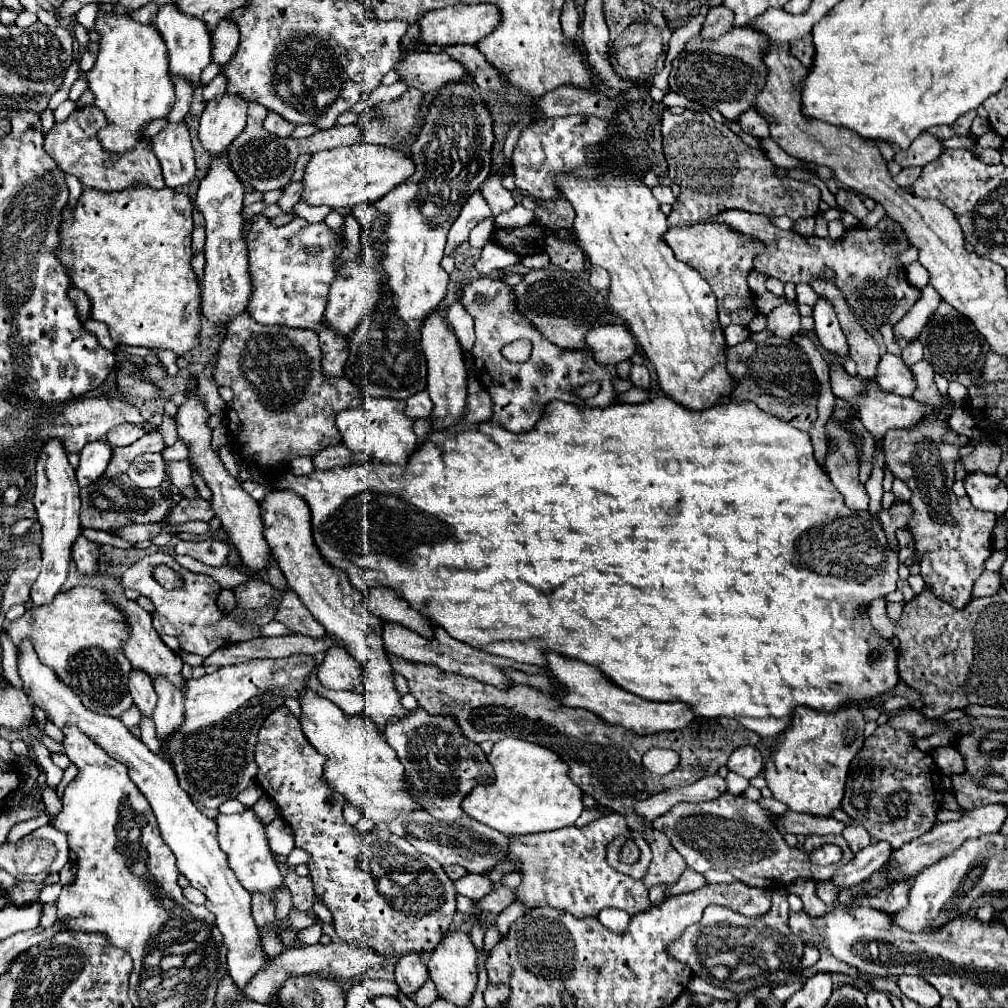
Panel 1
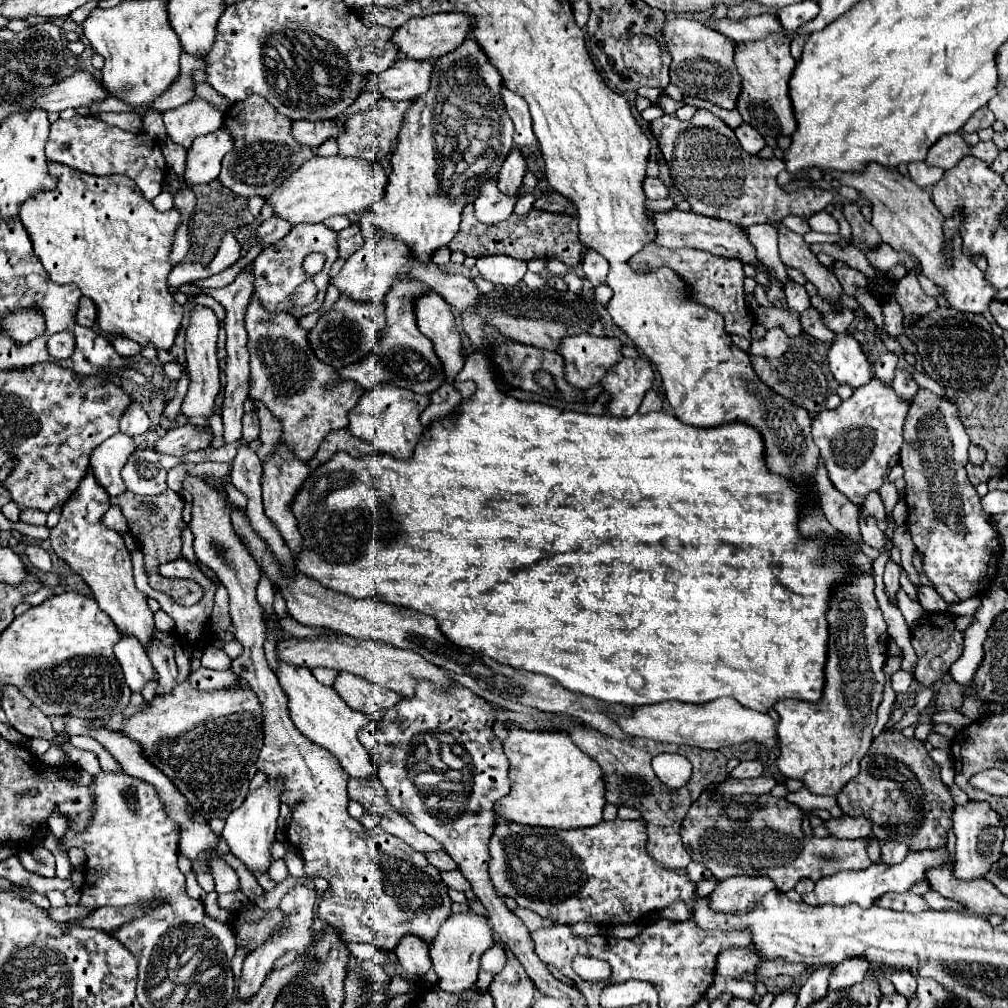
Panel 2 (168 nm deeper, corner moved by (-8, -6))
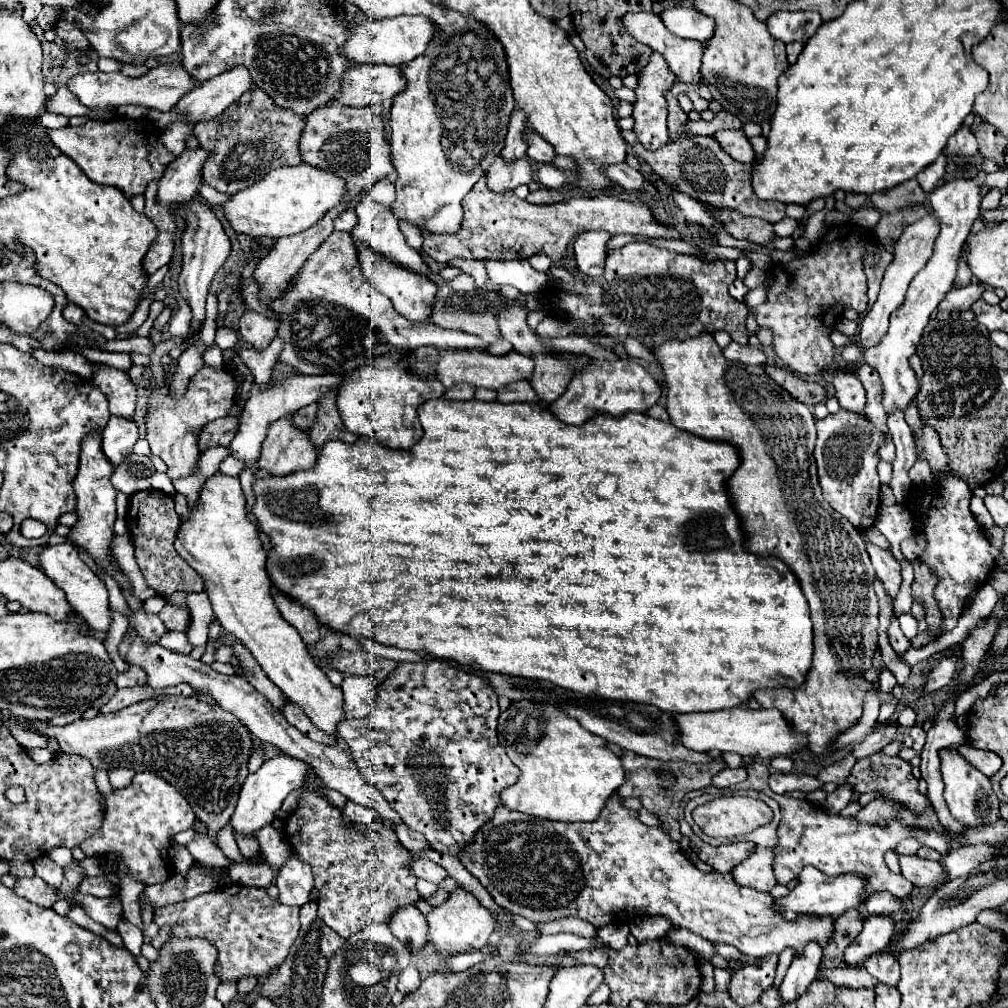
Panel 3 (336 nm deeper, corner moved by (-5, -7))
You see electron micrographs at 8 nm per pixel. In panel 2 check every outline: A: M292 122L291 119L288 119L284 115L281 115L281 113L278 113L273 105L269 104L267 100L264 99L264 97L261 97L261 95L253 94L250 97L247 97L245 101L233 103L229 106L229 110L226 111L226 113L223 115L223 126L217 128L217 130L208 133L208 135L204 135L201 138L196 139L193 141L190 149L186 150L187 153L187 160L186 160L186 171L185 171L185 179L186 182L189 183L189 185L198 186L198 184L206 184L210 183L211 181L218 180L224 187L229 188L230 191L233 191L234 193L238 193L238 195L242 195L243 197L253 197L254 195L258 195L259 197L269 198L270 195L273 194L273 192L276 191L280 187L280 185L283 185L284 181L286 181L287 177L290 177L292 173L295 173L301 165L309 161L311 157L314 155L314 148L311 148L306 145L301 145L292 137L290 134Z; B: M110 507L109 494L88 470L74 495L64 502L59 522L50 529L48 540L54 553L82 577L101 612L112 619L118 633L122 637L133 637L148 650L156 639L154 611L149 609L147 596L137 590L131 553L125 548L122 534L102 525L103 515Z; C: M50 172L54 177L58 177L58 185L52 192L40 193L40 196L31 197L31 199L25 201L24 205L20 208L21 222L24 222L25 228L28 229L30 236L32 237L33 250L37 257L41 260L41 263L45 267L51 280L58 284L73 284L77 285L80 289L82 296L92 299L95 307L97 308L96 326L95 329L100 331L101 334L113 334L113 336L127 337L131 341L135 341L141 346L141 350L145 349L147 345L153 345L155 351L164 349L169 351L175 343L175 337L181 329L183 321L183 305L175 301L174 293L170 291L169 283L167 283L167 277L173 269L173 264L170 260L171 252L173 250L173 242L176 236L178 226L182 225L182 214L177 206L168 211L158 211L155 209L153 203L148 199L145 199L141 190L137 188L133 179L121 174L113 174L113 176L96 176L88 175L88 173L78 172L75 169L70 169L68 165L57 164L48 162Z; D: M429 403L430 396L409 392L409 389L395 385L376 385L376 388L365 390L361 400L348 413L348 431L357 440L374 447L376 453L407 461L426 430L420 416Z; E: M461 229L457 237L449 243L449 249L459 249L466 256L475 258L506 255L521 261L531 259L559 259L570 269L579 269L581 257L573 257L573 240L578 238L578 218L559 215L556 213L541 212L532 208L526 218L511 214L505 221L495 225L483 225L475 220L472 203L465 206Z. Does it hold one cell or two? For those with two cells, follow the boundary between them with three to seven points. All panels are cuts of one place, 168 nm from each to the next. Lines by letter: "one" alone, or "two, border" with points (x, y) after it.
A: two, border (223, 127), (231, 132), (234, 145), (221, 161), (218, 179)
B: one
C: one
D: one
E: one

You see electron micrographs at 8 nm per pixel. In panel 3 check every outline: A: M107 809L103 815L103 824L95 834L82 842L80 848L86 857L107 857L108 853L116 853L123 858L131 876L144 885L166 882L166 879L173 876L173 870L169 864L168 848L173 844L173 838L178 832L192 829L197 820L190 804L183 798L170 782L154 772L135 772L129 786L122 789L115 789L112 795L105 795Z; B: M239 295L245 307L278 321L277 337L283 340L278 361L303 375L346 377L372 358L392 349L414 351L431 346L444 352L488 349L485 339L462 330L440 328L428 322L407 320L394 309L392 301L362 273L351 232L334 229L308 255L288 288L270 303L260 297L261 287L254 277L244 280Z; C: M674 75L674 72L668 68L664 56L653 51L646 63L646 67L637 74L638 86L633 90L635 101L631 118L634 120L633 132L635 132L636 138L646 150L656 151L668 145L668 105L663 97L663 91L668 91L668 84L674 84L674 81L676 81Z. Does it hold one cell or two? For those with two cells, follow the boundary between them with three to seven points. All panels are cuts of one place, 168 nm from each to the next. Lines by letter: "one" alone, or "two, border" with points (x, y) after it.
A: one
B: one
C: one

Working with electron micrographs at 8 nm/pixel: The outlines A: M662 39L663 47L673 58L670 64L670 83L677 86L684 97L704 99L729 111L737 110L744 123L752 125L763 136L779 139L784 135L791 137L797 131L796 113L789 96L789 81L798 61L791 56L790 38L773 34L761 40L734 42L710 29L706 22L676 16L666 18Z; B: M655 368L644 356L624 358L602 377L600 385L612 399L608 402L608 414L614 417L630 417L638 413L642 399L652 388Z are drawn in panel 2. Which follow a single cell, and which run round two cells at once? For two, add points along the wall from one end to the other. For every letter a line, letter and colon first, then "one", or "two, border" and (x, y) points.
A: two, border (736, 42), (734, 46), (734, 64), (742, 79), (742, 88), (736, 100), (736, 109)
B: one

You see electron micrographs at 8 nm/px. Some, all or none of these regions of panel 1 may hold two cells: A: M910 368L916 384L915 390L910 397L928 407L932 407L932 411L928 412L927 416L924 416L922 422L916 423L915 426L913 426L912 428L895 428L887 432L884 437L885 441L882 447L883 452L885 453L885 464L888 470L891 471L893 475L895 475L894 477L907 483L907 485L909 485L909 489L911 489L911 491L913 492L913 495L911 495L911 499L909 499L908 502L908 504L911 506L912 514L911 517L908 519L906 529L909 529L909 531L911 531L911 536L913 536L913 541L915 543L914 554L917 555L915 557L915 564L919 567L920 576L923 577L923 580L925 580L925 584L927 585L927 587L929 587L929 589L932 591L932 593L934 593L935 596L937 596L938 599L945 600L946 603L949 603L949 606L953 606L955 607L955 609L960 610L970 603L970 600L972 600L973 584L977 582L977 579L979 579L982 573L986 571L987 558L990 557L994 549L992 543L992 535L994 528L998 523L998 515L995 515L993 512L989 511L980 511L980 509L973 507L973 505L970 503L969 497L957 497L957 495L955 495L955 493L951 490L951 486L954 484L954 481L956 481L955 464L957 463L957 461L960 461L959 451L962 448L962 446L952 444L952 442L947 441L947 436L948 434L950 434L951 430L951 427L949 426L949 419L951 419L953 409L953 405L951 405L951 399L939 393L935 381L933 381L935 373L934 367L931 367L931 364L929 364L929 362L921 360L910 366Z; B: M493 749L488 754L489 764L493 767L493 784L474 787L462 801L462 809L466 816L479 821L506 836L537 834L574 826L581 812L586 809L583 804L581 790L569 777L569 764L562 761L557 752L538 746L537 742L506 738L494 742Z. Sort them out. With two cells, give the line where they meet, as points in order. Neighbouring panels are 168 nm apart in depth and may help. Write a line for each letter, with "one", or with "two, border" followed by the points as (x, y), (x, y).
A: one
B: one

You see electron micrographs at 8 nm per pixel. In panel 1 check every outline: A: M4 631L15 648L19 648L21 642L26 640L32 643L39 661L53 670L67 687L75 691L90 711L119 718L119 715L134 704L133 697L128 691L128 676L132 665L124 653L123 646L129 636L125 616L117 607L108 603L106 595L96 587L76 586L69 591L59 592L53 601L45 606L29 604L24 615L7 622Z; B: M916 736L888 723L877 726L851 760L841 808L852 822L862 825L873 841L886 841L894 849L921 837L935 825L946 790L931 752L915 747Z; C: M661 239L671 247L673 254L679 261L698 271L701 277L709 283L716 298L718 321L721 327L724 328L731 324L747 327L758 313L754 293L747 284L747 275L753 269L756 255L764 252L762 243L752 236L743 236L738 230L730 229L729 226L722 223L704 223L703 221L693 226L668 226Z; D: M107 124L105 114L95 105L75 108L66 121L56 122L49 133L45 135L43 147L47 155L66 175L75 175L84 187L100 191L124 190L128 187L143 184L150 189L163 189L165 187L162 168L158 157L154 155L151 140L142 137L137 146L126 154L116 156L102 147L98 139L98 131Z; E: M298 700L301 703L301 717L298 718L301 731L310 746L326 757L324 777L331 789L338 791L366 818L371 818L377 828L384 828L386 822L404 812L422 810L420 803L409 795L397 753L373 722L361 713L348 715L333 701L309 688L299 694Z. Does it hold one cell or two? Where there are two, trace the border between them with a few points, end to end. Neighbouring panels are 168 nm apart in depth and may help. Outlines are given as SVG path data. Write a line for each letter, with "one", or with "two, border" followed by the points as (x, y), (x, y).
A: one
B: one
C: one
D: one
E: one

